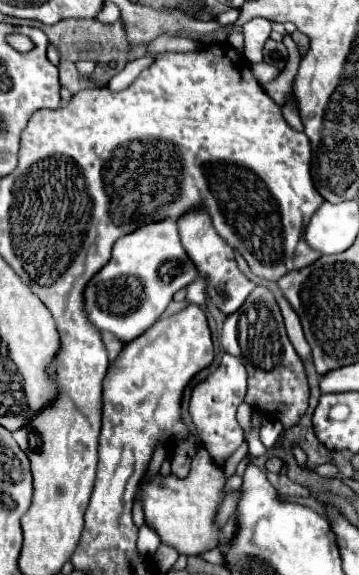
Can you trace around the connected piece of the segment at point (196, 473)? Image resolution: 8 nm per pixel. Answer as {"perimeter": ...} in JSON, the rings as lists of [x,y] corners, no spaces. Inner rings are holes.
{"perimeter":[[[202,447],[202,461],[194,459],[190,465],[190,473],[186,479],[178,479],[176,475],[160,477],[156,475],[152,481],[140,487],[140,499],[144,505],[146,521],[160,535],[162,543],[174,545],[178,553],[184,555],[202,555],[220,545],[220,529],[216,525],[216,513],[222,503],[224,493],[224,473],[218,465],[212,465],[212,457],[208,457]]]}

